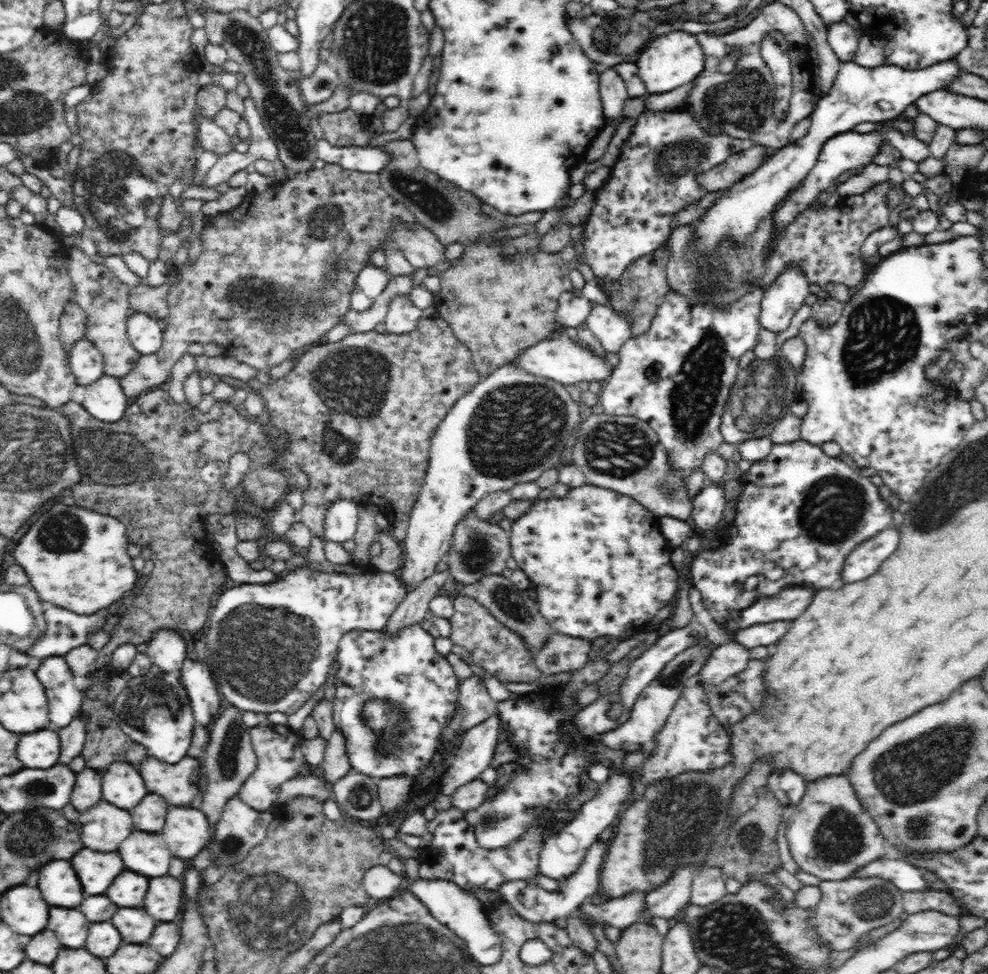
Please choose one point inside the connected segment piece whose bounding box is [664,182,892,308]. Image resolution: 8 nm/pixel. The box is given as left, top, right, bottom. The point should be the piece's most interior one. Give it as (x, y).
(823, 245)

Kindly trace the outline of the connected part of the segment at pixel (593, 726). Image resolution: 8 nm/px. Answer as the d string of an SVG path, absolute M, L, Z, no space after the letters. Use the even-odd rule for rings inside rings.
M600 696L592 704L584 707L584 710L580 710L579 717L575 718L584 734L600 734L618 727L618 721L608 716L612 704L604 698L606 696Z

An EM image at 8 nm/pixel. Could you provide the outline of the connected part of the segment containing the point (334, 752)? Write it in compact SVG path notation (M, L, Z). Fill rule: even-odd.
M336 730L327 740L326 755L319 770L319 775L329 784L333 785L338 778L352 772L345 750L345 738Z

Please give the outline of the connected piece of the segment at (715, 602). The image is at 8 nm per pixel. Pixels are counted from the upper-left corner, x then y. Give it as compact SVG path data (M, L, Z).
M796 440L790 444L773 444L765 459L751 464L743 476L742 492L737 497L733 521L721 530L721 548L693 555L691 582L701 594L705 610L725 630L730 612L748 608L756 599L769 597L790 588L830 589L843 578L847 554L860 542L892 526L892 506L880 495L870 477L848 466L838 457L826 456L816 443Z

